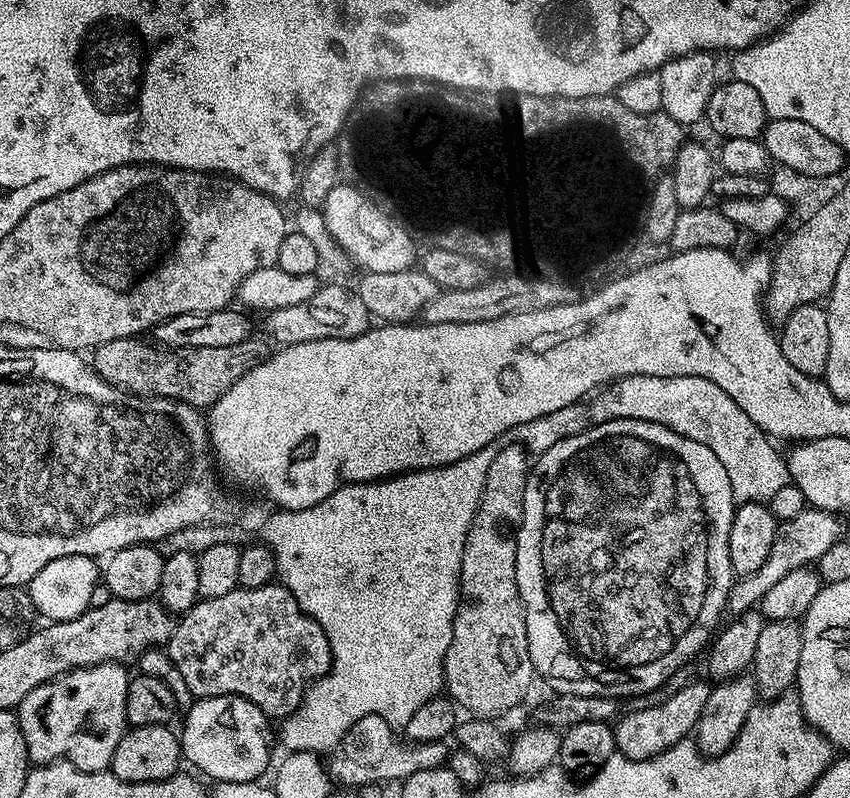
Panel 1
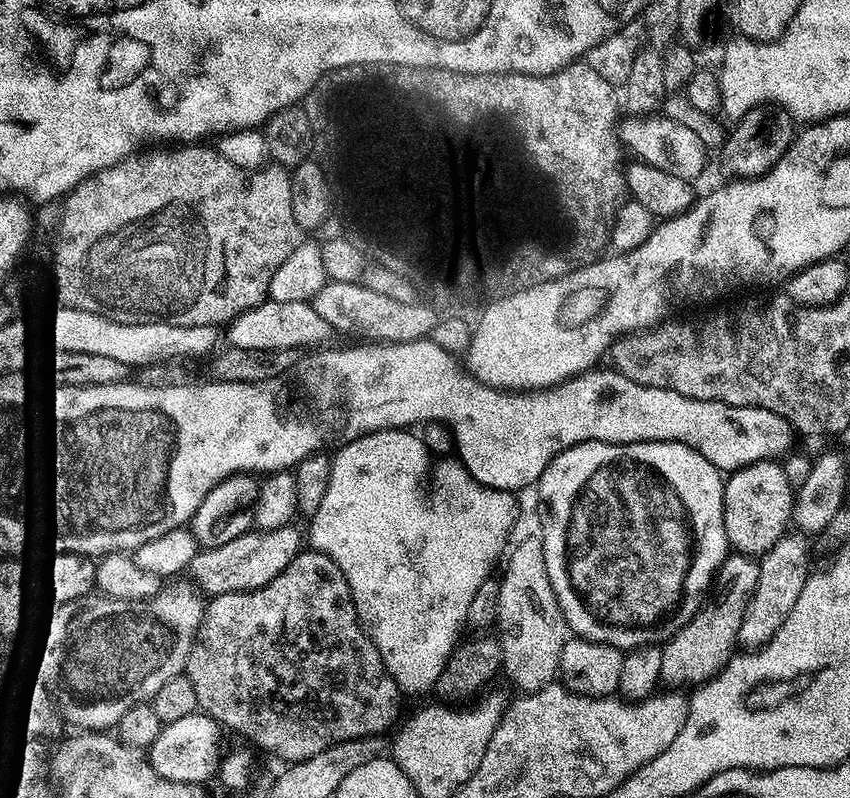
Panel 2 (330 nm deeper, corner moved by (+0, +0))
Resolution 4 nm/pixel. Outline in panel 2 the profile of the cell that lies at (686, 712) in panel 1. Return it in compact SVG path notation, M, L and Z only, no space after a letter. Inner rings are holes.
M729 554L721 562L720 570L716 573L710 589L711 599L682 631L675 632L671 640L667 641L668 676L676 683L673 685L680 686L684 680L683 672L696 672L692 676L693 685L702 685L707 680L714 679L728 665L730 653L733 651L731 648L737 647L740 639L742 618L750 595L749 580L755 577L757 567L755 559L739 554Z

